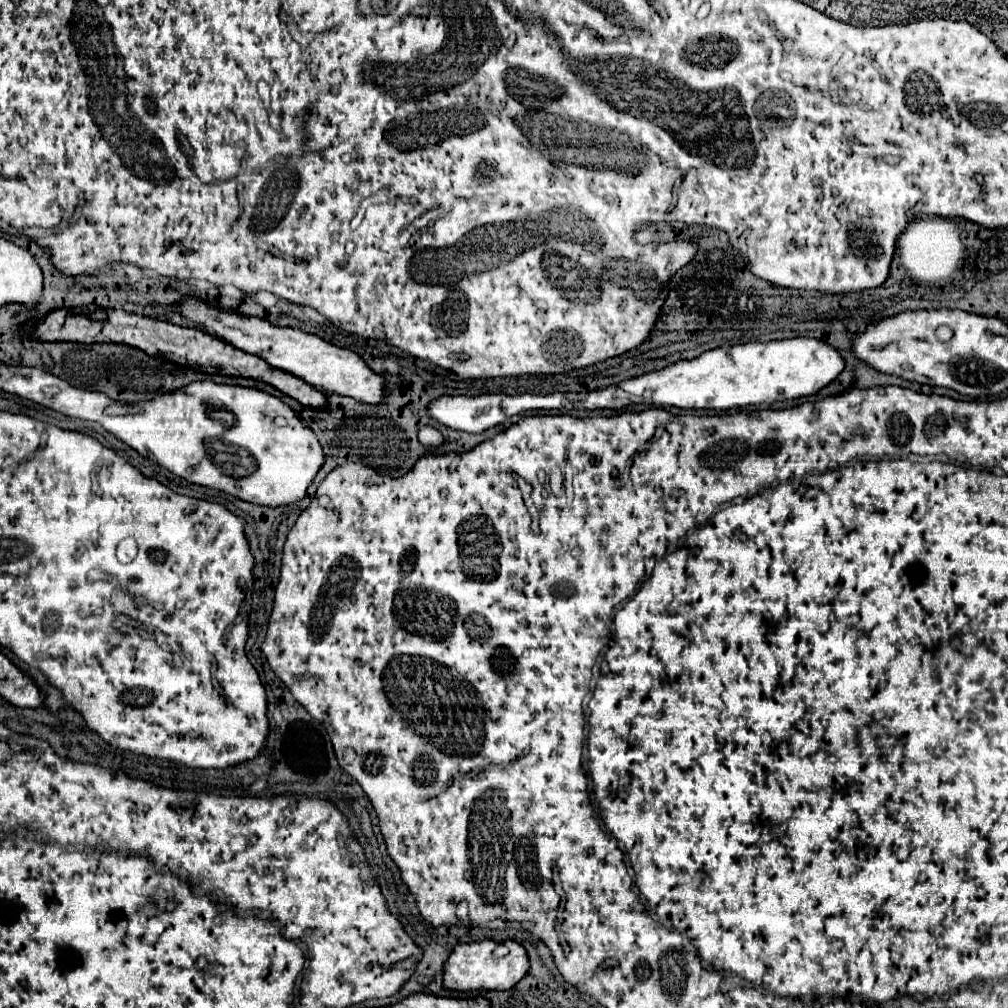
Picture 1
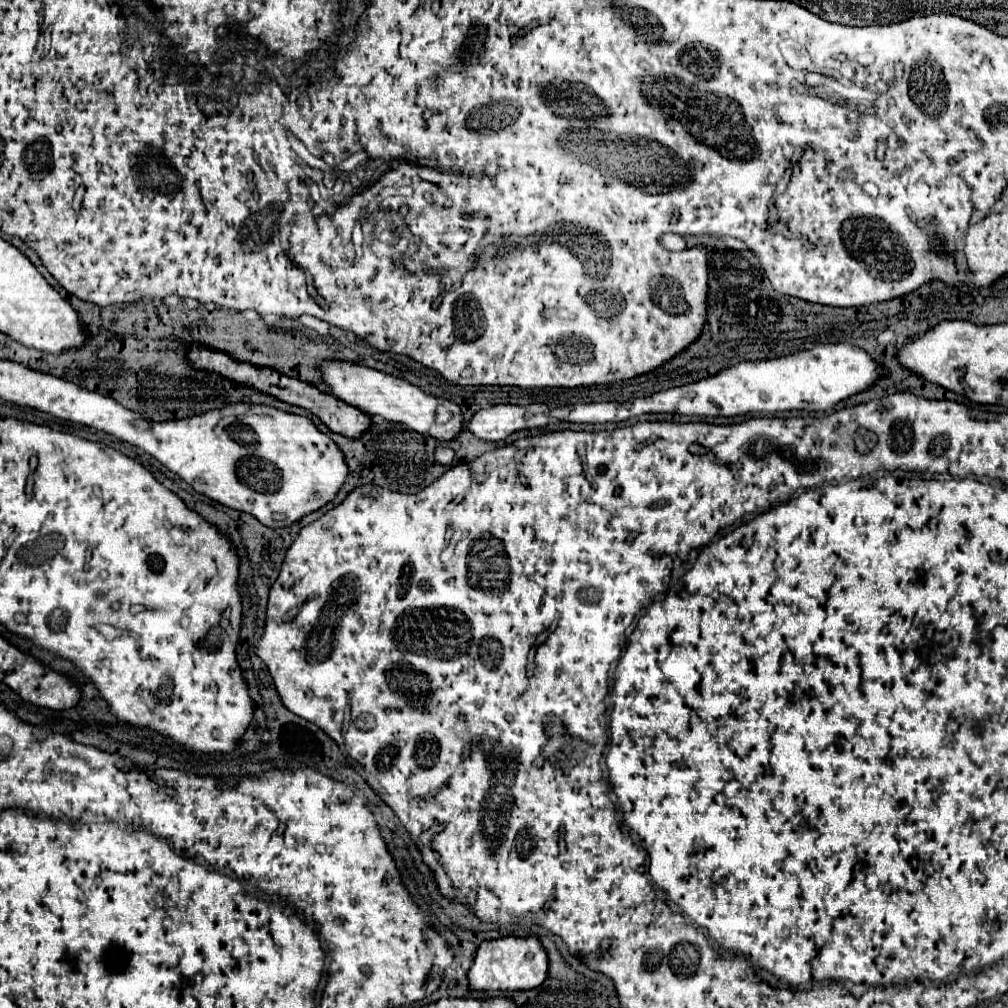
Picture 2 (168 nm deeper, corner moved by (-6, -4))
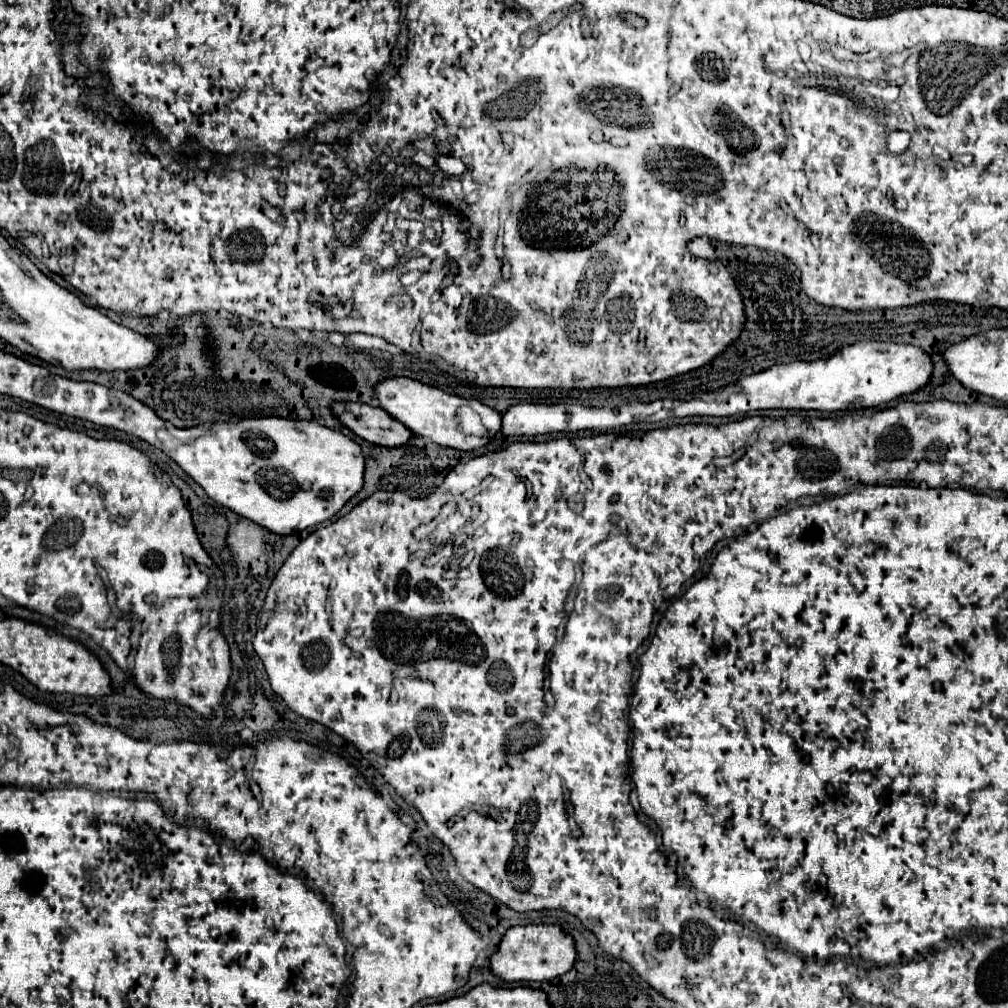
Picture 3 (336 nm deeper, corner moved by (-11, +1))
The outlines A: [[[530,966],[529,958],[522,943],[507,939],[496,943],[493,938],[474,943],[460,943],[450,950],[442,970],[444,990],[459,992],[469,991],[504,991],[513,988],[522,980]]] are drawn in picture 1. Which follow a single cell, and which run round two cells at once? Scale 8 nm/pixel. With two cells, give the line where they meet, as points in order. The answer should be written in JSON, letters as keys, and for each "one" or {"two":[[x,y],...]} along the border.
{"A":"one"}

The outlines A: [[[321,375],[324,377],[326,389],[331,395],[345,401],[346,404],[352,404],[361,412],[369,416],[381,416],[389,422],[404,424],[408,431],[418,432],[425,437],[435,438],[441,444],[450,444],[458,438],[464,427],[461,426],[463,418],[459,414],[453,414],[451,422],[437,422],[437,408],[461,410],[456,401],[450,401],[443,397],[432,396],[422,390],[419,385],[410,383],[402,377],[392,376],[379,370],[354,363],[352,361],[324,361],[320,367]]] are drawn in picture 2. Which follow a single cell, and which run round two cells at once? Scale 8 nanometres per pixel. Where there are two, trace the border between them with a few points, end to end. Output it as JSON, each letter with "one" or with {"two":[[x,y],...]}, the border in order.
{"A":"one"}

